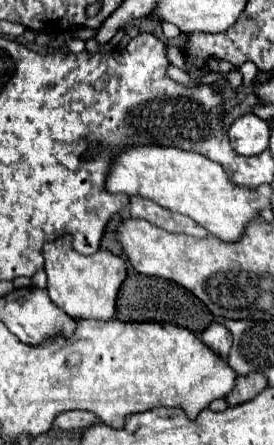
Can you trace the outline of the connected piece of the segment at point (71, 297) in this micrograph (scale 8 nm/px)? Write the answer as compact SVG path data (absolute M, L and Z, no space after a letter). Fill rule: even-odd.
M58 236L54 242L44 244L44 270L48 274L50 300L60 306L74 320L90 318L106 322L114 318L118 288L126 280L126 262L110 250L100 250L84 256L72 248L72 236Z

